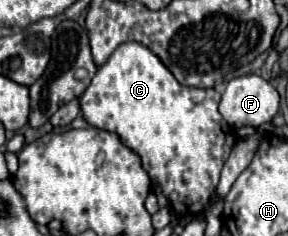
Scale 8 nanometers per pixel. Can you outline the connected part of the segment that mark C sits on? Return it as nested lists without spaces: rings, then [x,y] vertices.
[[[127,42],[121,44],[103,66],[99,66],[91,84],[81,94],[81,112],[83,116],[87,116],[85,120],[91,126],[115,132],[125,146],[141,156],[143,168],[147,170],[151,180],[157,180],[161,184],[161,192],[169,198],[173,212],[179,218],[185,218],[203,212],[203,206],[207,204],[219,182],[221,168],[229,158],[231,148],[235,146],[233,128],[217,110],[219,98],[221,96],[215,88],[191,88],[179,84],[147,46],[139,42]]]

